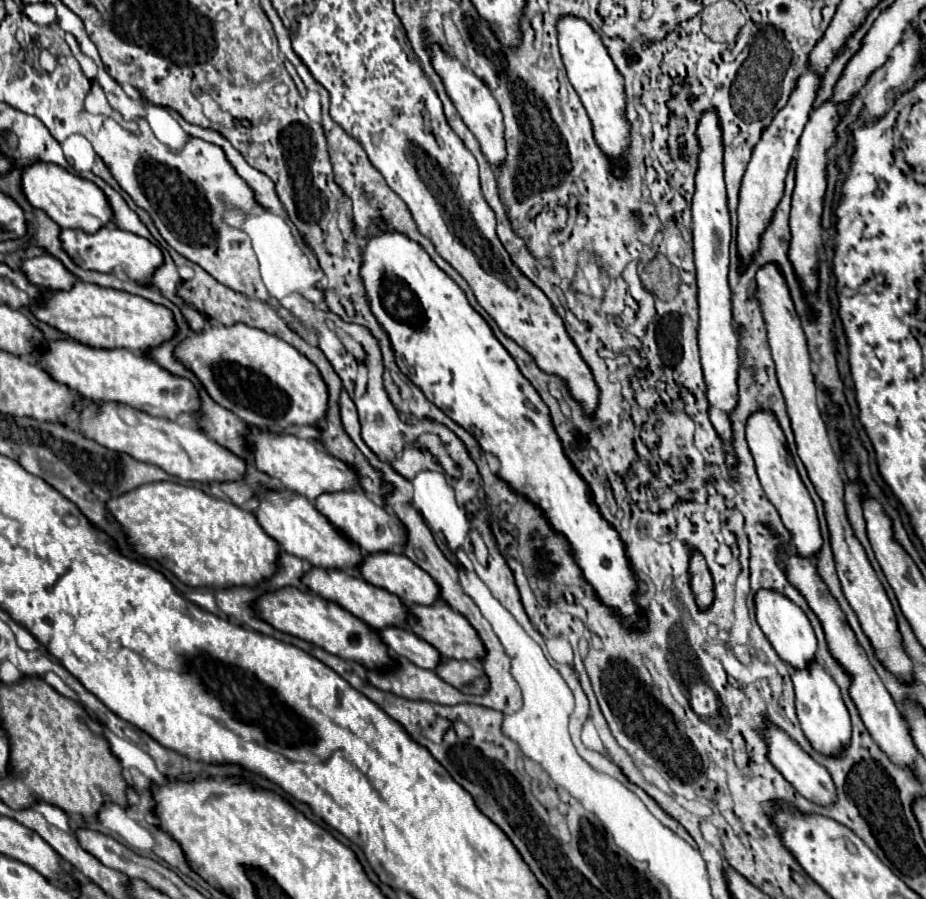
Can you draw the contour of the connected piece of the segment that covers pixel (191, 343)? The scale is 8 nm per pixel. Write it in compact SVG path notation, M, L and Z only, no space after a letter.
M236 323L236 325L206 325L202 331L196 331L182 339L176 349L174 357L182 363L188 371L192 371L206 393L224 409L238 415L252 427L270 429L270 431L284 431L290 425L318 425L324 419L328 391L326 383L320 377L320 371L314 363L310 363L302 353L298 353L292 345L282 341L276 335L270 335L262 329Z

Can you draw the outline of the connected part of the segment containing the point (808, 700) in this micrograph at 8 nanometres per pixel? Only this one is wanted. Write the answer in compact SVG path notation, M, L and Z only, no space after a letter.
M812 661L808 669L792 669L792 683L796 691L796 715L802 723L804 735L810 739L812 747L824 755L836 755L850 741L850 715L842 701L838 685L826 673L826 669Z

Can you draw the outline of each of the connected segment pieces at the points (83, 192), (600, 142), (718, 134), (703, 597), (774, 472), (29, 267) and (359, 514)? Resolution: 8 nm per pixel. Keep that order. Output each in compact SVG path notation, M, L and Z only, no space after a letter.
M36 161L36 165L28 165L28 169L22 167L20 185L28 203L34 209L42 209L60 227L82 229L86 233L94 233L112 221L112 211L104 193L92 181L72 175L60 165L44 165L44 161Z
M564 17L558 21L558 43L564 67L568 71L568 79L576 93L580 95L588 117L592 121L592 131L596 145L606 155L610 163L610 173L618 179L624 177L628 167L628 145L630 145L630 123L626 119L626 91L624 91L624 77L614 67L612 59L606 53L600 37L592 31L592 27L576 17Z
M704 113L698 123L700 141L700 167L696 173L696 193L692 201L692 233L694 233L694 261L698 271L698 305L700 305L700 327L698 343L704 379L708 385L710 421L718 435L730 443L730 419L728 413L736 405L736 375L740 367L738 357L738 335L732 325L732 303L728 285L728 245L730 245L730 217L726 207L726 189L722 177L722 131L716 113Z
M698 549L690 551L688 573L690 573L690 589L694 593L694 601L698 609L708 611L714 605L714 581L704 561L704 555Z
M758 409L756 413L750 413L750 417L746 421L746 441L748 441L748 447L752 451L752 457L754 457L754 463L756 463L756 473L760 477L764 491L766 491L766 497L778 509L782 523L792 533L792 543L794 543L796 551L802 557L814 559L814 555L818 553L818 549L822 545L816 509L814 509L814 503L812 503L806 487L804 487L798 471L796 471L792 455L786 447L784 431L780 429L772 411Z
M52 255L22 259L18 269L28 277L28 281L38 287L46 285L46 289L70 289L76 281L76 277Z
M340 491L340 493L322 493L314 507L330 519L352 543L356 543L366 553L378 553L378 551L400 551L406 543L406 529L398 521L396 515L386 511L384 507L372 503L364 493L360 491Z

